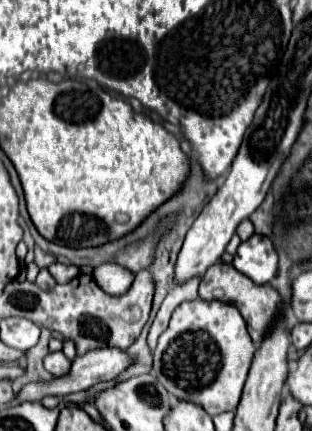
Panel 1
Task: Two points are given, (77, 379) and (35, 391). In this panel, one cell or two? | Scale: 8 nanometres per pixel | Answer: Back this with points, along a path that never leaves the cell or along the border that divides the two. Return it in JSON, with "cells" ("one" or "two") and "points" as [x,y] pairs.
{"cells":"one","points":[[56,387]]}

